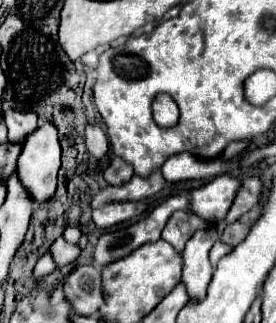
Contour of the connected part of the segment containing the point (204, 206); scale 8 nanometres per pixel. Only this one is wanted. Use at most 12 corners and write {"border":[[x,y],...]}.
{"border":[[227,174],[191,192],[191,210],[219,222],[241,180]]}

